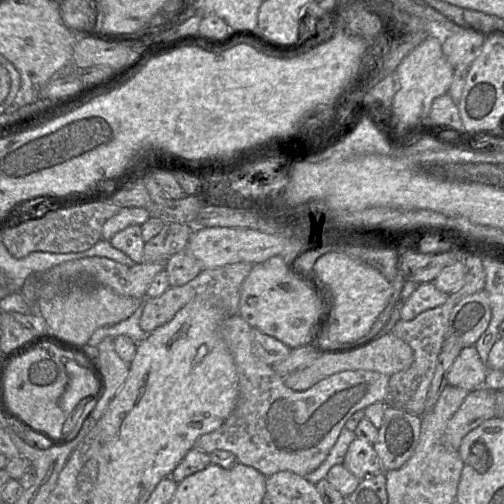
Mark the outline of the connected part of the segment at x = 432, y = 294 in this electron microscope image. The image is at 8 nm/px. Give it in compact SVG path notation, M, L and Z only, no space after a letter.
M420 283L405 302L400 319L411 321L420 313L443 305L447 299L448 294L438 290L434 283Z

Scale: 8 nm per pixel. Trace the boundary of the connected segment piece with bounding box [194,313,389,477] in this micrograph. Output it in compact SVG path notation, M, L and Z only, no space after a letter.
M238 313L225 316L220 323L220 336L229 348L236 365L239 396L233 412L222 426L199 437L194 447L207 454L215 450L229 451L236 456L239 463L255 468L266 477L281 471L290 471L305 477L327 458L345 423L355 412L384 401L389 376L367 370L342 371L324 378L305 391L294 391L285 385L283 377L254 353L251 331L252 327Z

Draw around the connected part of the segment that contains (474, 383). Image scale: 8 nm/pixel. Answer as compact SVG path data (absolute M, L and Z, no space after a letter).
M475 345L464 347L449 369L447 384L472 391L484 386L487 372Z

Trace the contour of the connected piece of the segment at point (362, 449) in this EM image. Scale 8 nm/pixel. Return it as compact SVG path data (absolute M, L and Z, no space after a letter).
M355 438L348 447L343 465L359 480L383 472L382 463L367 440Z

